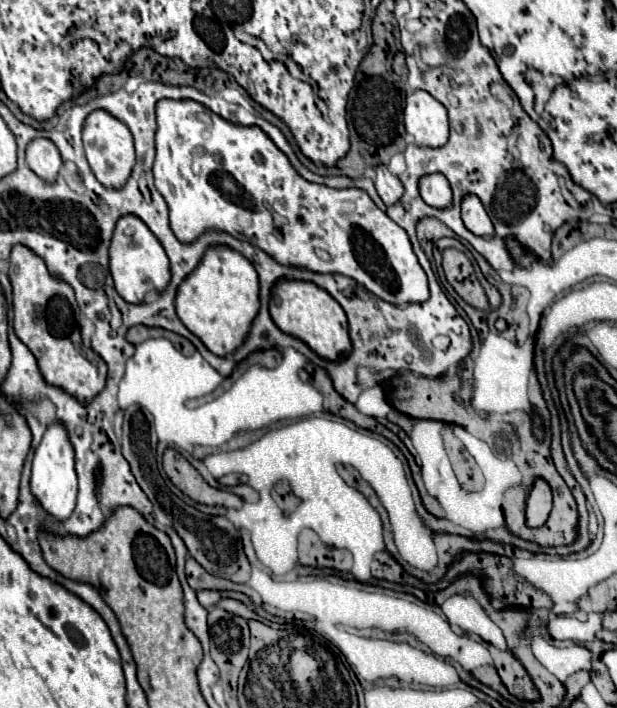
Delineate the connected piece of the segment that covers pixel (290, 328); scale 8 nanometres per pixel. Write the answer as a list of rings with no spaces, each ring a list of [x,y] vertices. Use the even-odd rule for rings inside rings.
[[[279,280],[275,284],[271,296],[271,318],[277,328],[289,336],[305,342],[319,358],[339,362],[351,350],[351,336],[347,326],[347,316],[343,308],[321,288],[311,282],[295,282],[295,280]]]

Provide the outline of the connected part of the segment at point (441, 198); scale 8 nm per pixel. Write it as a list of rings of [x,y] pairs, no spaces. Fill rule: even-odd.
[[[431,174],[423,178],[423,182],[419,182],[419,192],[421,192],[421,198],[431,208],[437,208],[437,210],[451,208],[453,194],[451,194],[451,188],[447,186],[447,180],[441,174]]]

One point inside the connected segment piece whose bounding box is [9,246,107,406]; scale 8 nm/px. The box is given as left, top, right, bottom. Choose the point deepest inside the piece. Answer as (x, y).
(45, 314)

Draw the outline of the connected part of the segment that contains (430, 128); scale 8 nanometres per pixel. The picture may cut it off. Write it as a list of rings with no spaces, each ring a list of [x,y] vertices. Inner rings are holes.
[[[415,90],[407,96],[405,128],[421,148],[441,148],[449,138],[447,110],[431,94]]]

